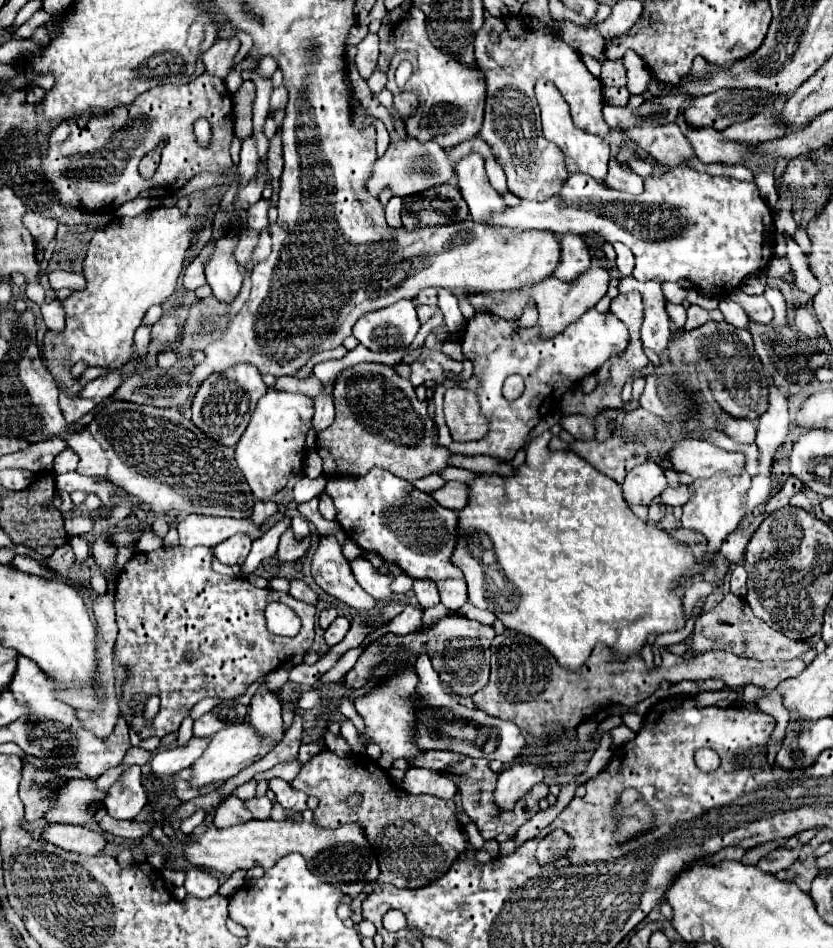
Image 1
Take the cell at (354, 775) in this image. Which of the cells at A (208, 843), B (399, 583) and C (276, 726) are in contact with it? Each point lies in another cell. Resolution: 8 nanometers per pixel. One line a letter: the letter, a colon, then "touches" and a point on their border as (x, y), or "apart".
A: touches (363, 834)
B: apart
C: apart

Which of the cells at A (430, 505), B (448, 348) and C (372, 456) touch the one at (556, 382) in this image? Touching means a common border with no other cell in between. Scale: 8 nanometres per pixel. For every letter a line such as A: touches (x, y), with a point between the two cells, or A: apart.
A: apart
B: touches (461, 347)
C: touches (437, 438)

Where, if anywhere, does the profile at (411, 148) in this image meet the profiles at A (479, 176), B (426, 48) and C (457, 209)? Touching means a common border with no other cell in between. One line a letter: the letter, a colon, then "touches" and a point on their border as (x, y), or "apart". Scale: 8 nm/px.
A: touches (454, 173)
B: touches (427, 141)
C: touches (427, 190)

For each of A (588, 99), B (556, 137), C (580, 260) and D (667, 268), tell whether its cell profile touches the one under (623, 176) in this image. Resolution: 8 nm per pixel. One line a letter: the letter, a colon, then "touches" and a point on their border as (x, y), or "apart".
A: apart
B: touches (607, 168)
C: apart
D: touches (626, 191)

